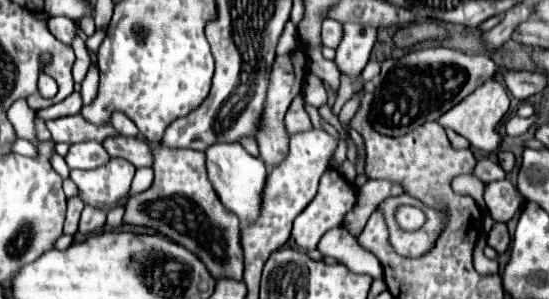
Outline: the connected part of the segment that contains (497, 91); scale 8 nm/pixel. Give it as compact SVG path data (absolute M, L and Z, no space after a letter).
M489 80L483 86L479 86L475 92L471 92L455 108L451 108L449 112L445 112L437 122L443 128L451 128L457 134L461 134L463 138L467 138L473 148L479 148L479 150L485 150L485 152L493 152L493 150L497 150L501 146L501 140L503 140L495 132L495 126L501 122L501 118L507 114L507 110L509 110L507 88L501 82L497 82L497 80Z

